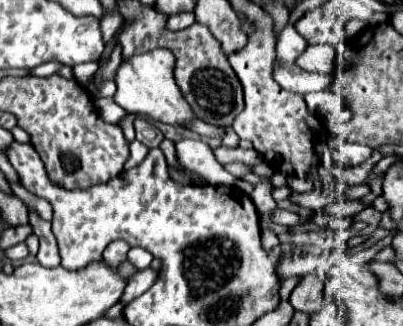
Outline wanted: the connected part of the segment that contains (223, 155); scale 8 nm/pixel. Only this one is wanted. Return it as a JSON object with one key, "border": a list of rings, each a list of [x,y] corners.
{"border":[[[217,148],[215,152],[215,160],[219,160],[219,164],[227,164],[227,162],[249,162],[249,164],[257,164],[261,162],[261,154],[255,150],[243,150],[243,148]]]}

